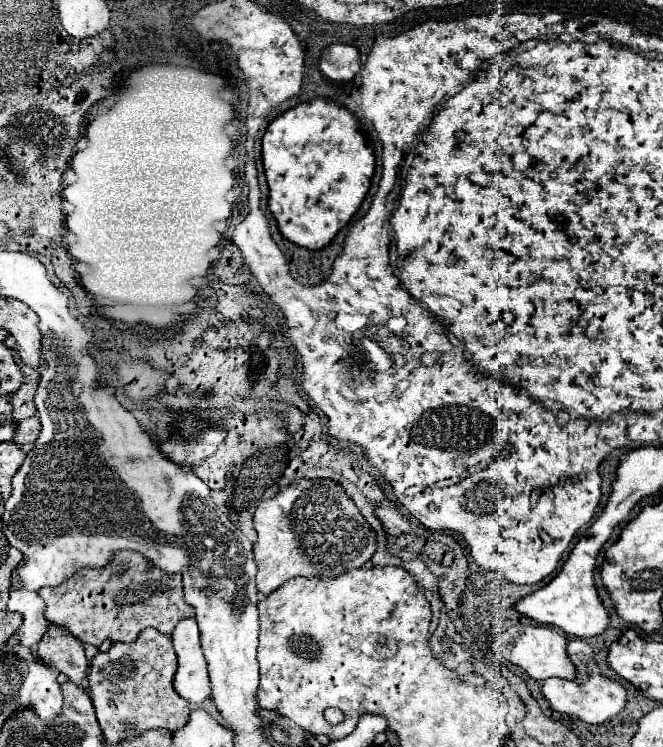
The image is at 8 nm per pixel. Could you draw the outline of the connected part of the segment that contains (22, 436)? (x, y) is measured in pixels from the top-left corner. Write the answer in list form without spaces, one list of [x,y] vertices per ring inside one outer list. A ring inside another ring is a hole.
[[[25,418],[17,424],[17,434],[13,438],[13,442],[17,444],[33,444],[39,436],[39,430],[41,430],[41,424],[37,418]]]

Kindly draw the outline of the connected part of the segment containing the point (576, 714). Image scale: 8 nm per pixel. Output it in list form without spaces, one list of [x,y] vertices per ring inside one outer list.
[[[571,640],[567,644],[567,650],[569,656],[573,658],[573,664],[577,666],[577,678],[575,680],[549,678],[543,682],[541,690],[551,708],[589,724],[603,724],[613,716],[621,714],[627,706],[627,688],[621,682],[603,676],[601,668],[595,664],[595,650],[591,648],[591,644],[587,644],[585,640]]]

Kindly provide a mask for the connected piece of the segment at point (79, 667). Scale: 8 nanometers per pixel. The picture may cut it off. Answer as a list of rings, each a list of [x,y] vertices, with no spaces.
[[[49,624],[45,636],[39,642],[37,654],[53,668],[67,674],[73,684],[81,686],[89,662],[83,652],[83,642],[79,638],[73,638],[69,630],[63,630],[63,626],[57,624]]]

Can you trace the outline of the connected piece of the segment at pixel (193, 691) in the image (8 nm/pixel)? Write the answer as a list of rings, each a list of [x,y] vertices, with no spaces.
[[[195,618],[181,620],[173,634],[173,648],[179,658],[179,668],[173,680],[175,690],[191,704],[201,704],[211,696],[211,680],[207,674],[207,662],[201,654],[201,640]]]

